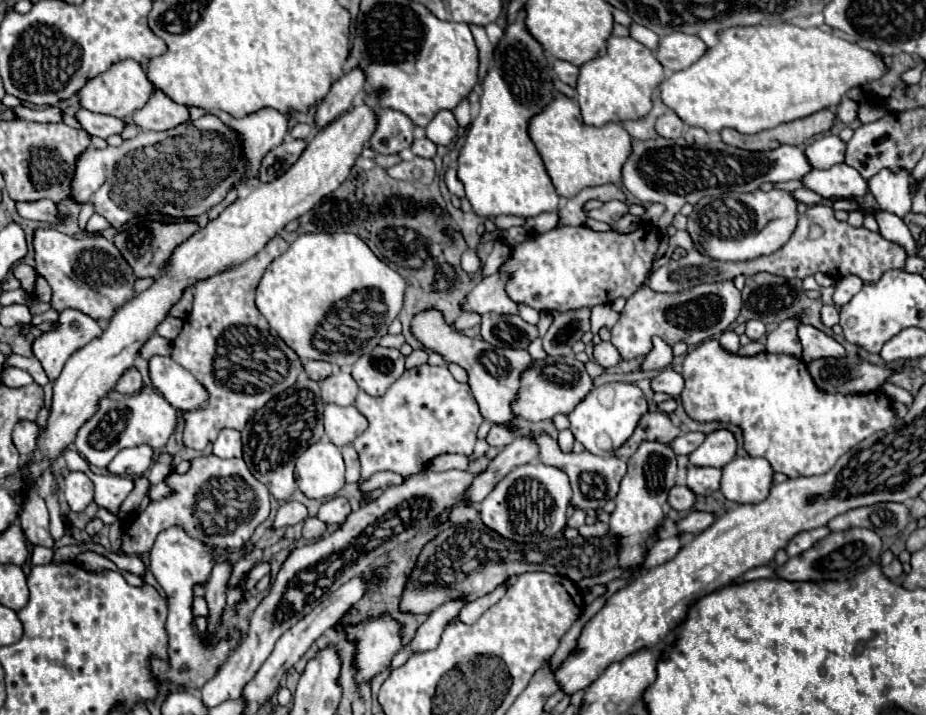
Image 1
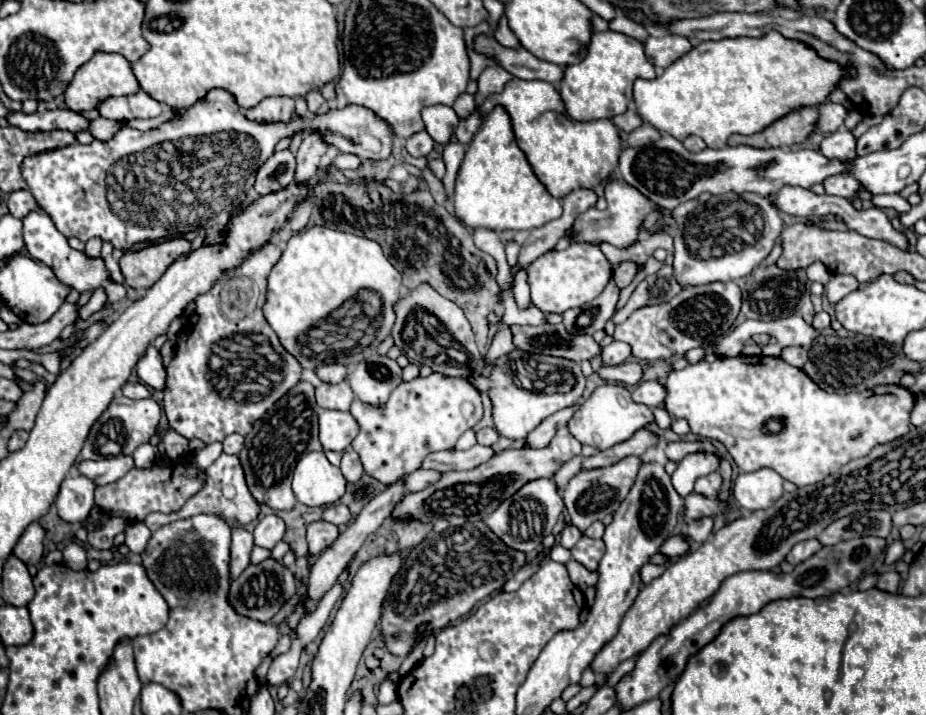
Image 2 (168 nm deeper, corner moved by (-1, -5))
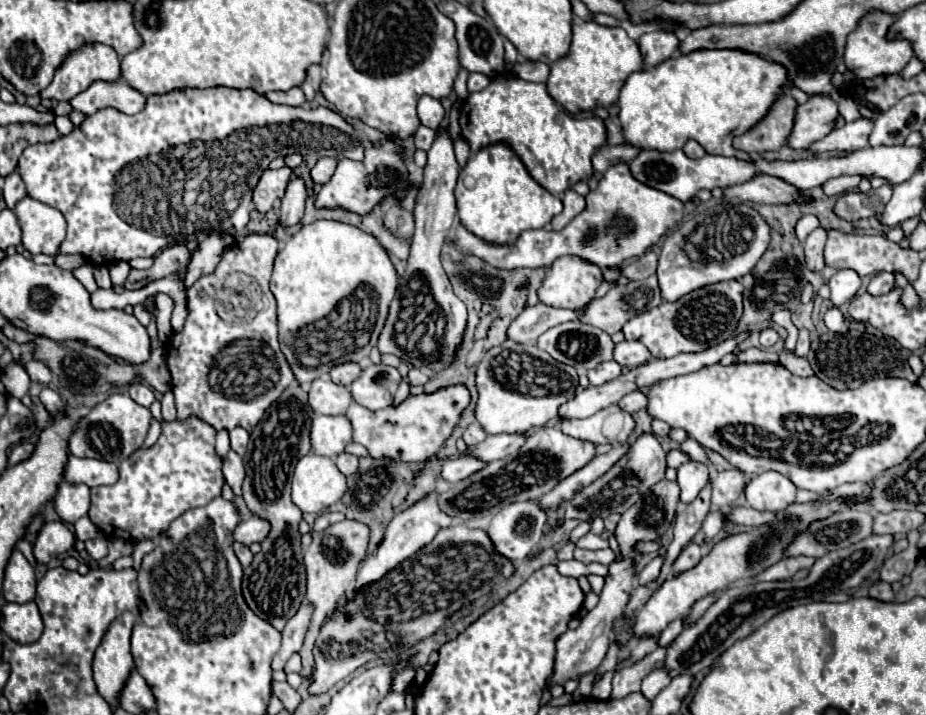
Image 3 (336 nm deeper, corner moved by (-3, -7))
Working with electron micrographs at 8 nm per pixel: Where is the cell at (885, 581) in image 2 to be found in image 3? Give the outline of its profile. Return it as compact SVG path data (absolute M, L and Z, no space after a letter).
M876 582L874 586L870 586L870 596L874 600L882 600L882 602L892 602L894 600L894 592L892 592L890 584L886 584L886 582Z

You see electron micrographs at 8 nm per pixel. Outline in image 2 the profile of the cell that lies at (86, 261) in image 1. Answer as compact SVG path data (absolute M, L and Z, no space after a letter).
M38 210L38 212L30 212L24 220L24 244L26 244L26 250L30 252L30 256L46 266L50 266L54 272L56 272L56 278L62 282L62 284L68 284L70 290L78 290L80 294L86 292L86 290L98 290L98 288L104 288L106 290L106 304L114 304L114 302L120 302L124 300L126 296L126 286L124 284L118 284L118 282L112 282L110 280L110 272L102 260L102 256L98 258L90 258L86 252L80 252L80 250L74 250L68 246L68 240L56 230L52 218Z

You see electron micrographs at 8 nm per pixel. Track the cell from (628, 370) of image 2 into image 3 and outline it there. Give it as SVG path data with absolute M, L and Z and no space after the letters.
M602 362L602 364L598 364L596 368L588 370L588 372L586 372L586 378L588 378L588 382L590 382L592 386L600 386L600 384L604 384L604 382L610 382L610 380L618 378L620 374L622 374L622 368L620 368L618 362Z

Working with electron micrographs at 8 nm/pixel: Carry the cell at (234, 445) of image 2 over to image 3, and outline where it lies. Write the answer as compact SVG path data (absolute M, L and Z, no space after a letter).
M236 426L234 430L230 430L230 446L234 452L238 452L240 456L246 454L246 444L248 444L250 434L246 430L242 430L240 426Z

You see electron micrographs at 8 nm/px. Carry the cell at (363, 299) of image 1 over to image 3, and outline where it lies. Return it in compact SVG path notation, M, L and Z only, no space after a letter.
M316 220L308 226L302 226L284 246L282 252L278 252L276 260L274 260L274 272L272 272L272 282L270 282L270 288L272 288L272 294L276 296L278 300L278 340L280 340L280 350L296 378L296 382L300 386L308 386L312 380L324 376L330 372L330 368L338 366L338 364L344 364L344 362L360 362L362 358L366 358L370 354L370 350L376 346L378 342L378 334L382 332L382 326L386 322L386 316L388 316L388 306L390 306L390 300L394 298L394 292L396 292L396 286L398 286L398 276L396 276L396 270L386 254L386 250L378 244L376 238L372 238L370 234L362 232L360 228L354 228L350 224L342 224L342 222L332 222L332 220Z

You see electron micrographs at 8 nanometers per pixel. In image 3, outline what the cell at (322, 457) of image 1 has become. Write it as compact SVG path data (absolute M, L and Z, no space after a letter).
M306 454L304 458L298 460L292 476L292 502L302 510L302 512L322 512L324 508L336 504L344 494L346 494L346 476L336 468L332 458L318 456L318 454Z

